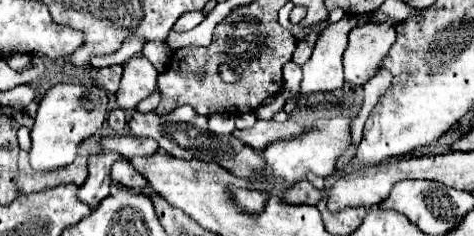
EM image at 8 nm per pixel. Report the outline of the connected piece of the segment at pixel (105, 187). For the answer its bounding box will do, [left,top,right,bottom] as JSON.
[77,148,119,208]

